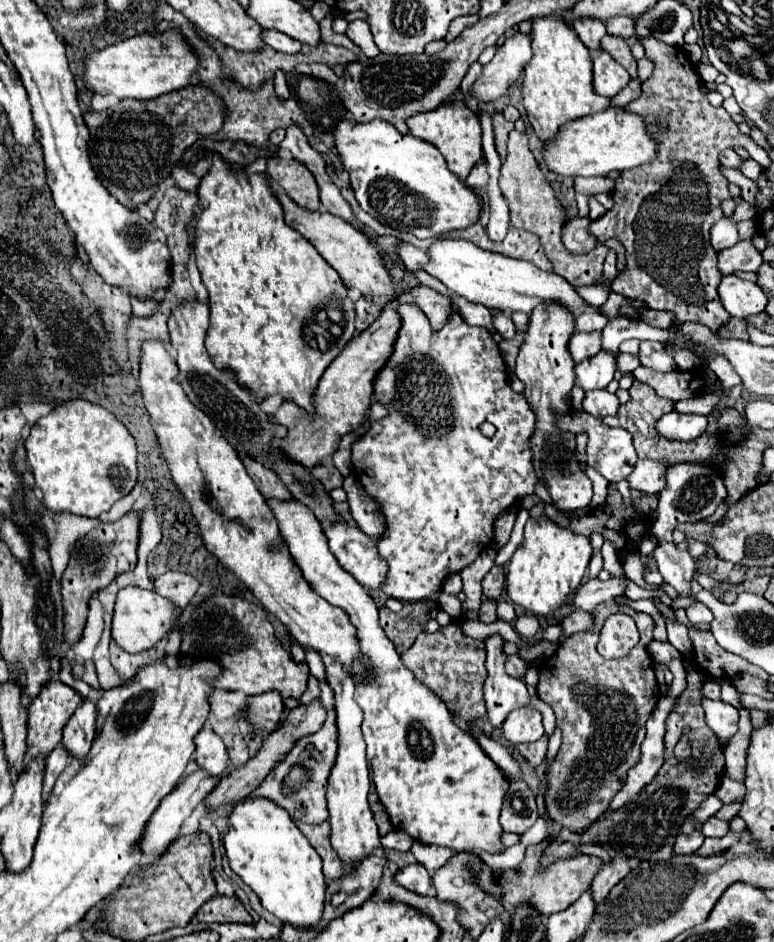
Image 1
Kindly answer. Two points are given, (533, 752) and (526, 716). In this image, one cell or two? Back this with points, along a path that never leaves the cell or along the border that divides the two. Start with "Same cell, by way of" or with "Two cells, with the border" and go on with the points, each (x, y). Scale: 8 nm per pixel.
Two cells, with the border (516, 746), (520, 745), (521, 743), (532, 743), (533, 741), (540, 739), (545, 734)

